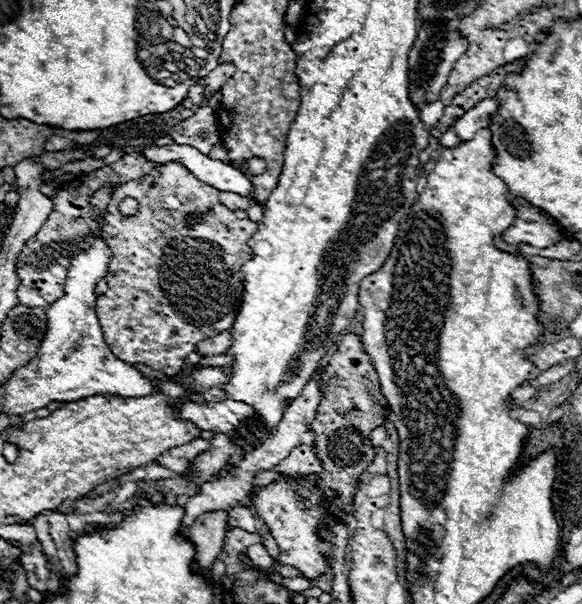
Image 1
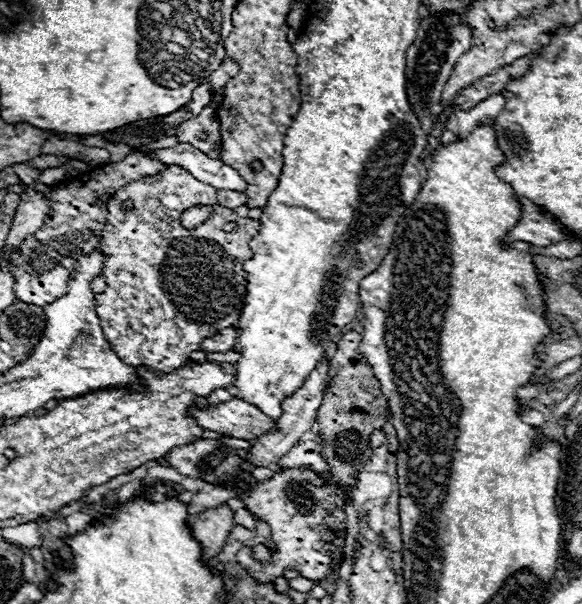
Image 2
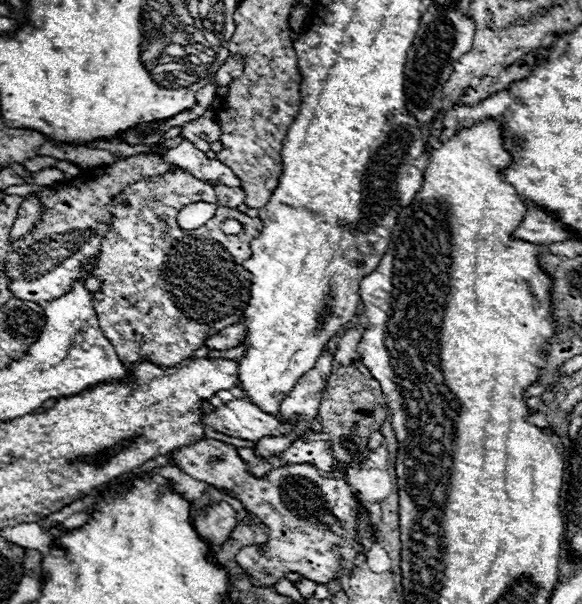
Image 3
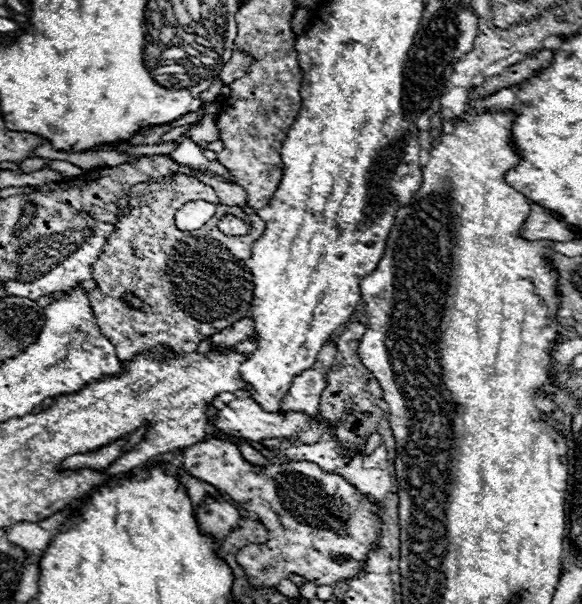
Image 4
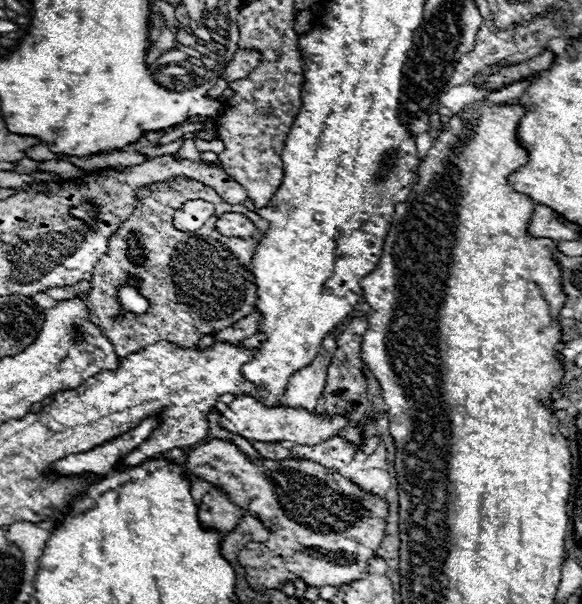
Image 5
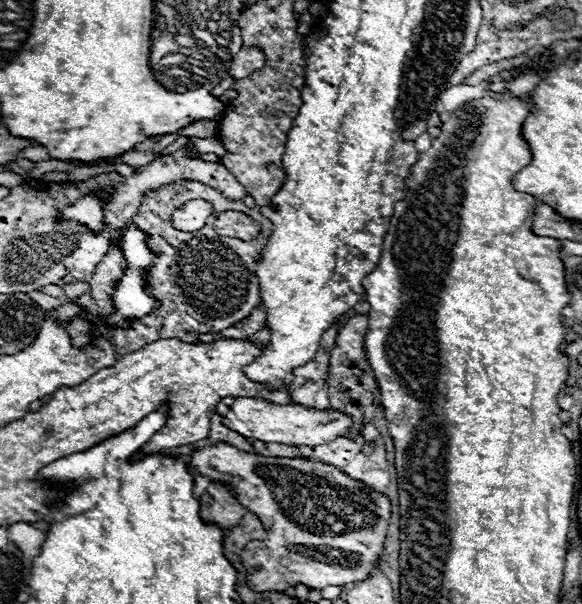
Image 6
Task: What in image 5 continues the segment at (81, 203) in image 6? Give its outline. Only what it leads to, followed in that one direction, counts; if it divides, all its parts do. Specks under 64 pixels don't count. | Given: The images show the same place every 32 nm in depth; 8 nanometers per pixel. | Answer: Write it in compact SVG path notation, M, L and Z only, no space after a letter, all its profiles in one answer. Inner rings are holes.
M84 202L78 208L70 208L70 216L80 218L88 224L96 224L96 220L98 220L98 212L96 212L96 206L92 202Z

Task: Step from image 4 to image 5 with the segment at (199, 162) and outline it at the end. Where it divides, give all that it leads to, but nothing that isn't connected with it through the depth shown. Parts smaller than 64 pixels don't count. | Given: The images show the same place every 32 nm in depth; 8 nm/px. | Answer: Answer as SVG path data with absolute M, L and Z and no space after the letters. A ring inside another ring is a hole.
M190 138L184 140L184 144L182 144L182 148L178 150L178 154L180 154L180 158L192 160L192 162L204 162L204 160L200 158L200 152L196 150L196 144L194 144Z

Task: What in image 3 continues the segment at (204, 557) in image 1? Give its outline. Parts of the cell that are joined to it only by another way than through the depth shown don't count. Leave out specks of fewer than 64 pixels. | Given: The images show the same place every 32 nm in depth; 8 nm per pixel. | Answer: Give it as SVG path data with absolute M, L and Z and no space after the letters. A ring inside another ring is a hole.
M214 504L194 514L196 532L202 538L210 540L214 552L216 552L216 546L220 548L224 544L224 540L228 538L228 534L236 524L238 524L236 510L230 504Z

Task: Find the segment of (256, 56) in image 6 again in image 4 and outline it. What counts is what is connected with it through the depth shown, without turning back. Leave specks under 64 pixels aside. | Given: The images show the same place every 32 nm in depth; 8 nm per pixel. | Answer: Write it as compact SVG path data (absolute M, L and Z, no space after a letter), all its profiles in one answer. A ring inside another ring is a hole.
M234 52L232 58L224 64L222 72L220 72L220 80L224 84L230 84L234 80L238 80L240 76L246 74L246 70L252 66L254 62L254 56L252 54L246 54L246 52Z

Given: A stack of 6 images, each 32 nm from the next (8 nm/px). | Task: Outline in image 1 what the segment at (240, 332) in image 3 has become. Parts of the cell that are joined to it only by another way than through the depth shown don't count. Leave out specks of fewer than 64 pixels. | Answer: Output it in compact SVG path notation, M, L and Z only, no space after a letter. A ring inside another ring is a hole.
M224 330L220 334L216 334L214 338L206 338L198 344L196 352L200 352L202 356L210 356L210 354L222 354L232 346L232 334L230 330Z

